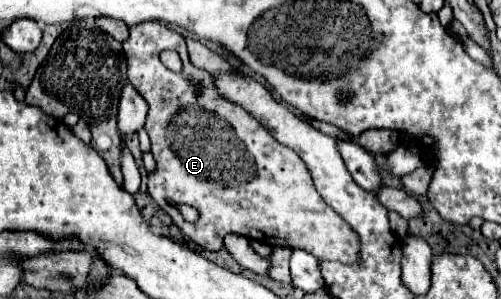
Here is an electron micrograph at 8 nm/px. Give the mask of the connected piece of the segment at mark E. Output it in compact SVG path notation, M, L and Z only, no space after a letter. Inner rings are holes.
M148 20L130 28L130 36L122 42L122 48L128 62L128 82L150 106L144 128L152 142L156 172L148 176L148 194L166 214L170 214L174 224L184 234L210 252L218 252L222 248L222 238L228 232L236 232L270 246L306 250L318 260L338 260L350 266L360 262L360 238L350 228L350 224L344 222L342 216L316 192L304 160L300 160L292 148L274 140L260 122L244 112L244 108L218 96L212 84L212 76L206 70L198 70L190 64L186 42L180 32L162 24L160 20ZM168 48L180 54L182 72L172 72L160 62L160 52ZM178 204L194 206L200 212L200 220L196 224L188 224L180 216Z

